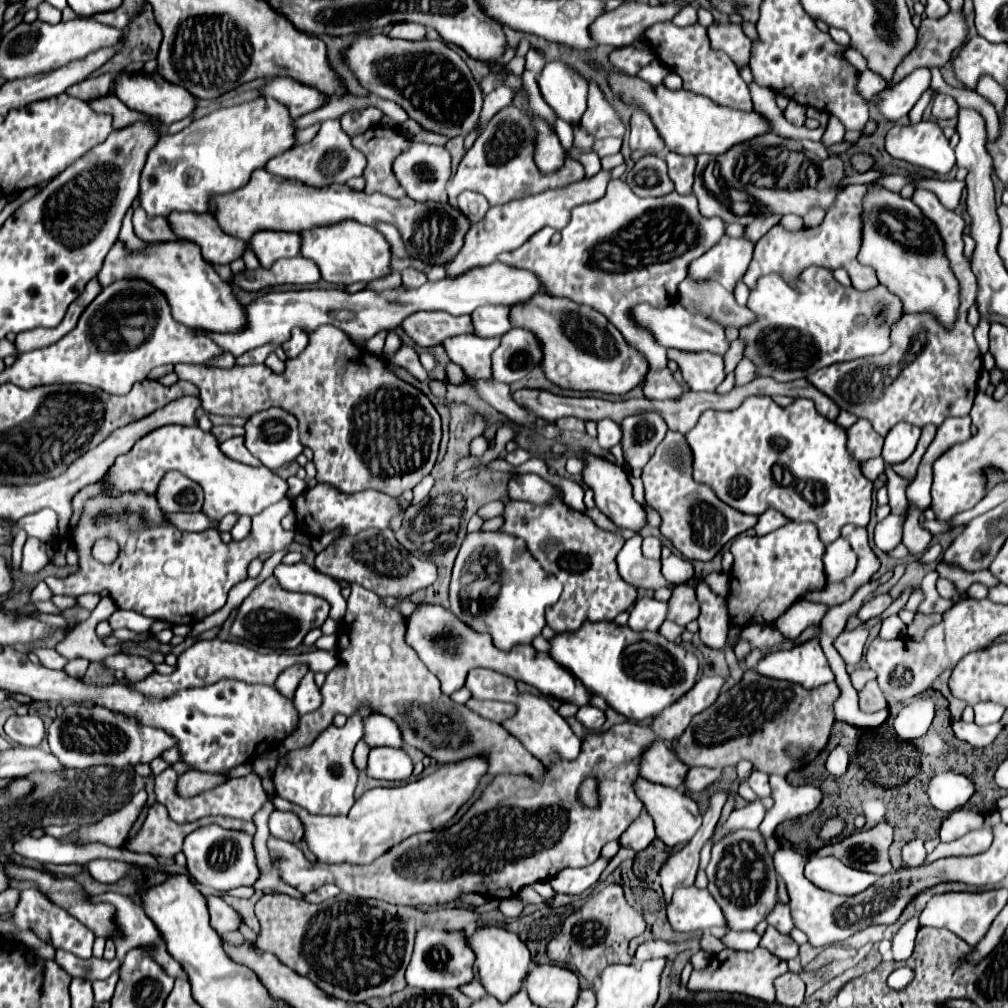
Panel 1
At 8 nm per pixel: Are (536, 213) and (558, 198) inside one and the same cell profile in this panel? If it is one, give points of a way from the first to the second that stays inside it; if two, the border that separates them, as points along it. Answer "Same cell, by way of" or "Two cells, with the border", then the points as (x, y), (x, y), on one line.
Same cell, by way of (547, 207)

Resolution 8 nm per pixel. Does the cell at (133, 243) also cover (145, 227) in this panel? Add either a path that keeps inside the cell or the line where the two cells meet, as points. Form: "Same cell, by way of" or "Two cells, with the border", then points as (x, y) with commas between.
Two cells, with the border (134, 210), (134, 215), (132, 217), (134, 233), (136, 234), (136, 237), (139, 237), (140, 239), (142, 239), (142, 241), (147, 241), (149, 244)

